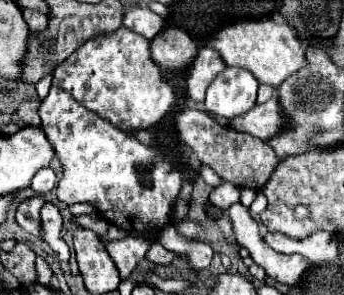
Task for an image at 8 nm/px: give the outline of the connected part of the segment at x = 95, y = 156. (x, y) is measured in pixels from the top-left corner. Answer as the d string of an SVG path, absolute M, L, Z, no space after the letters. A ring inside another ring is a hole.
M45 75L35 87L37 95L41 99L45 97L39 107L41 127L63 165L63 179L57 185L59 201L91 203L105 221L129 235L159 233L171 225L175 201L179 199L183 185L181 171L173 165L173 155L139 145L139 141L131 139L125 131L115 129L111 123L77 103L67 91L51 87L51 79L53 75ZM141 167L145 173L139 171ZM143 177L147 177L147 181L143 181ZM137 219L143 223L133 223Z

